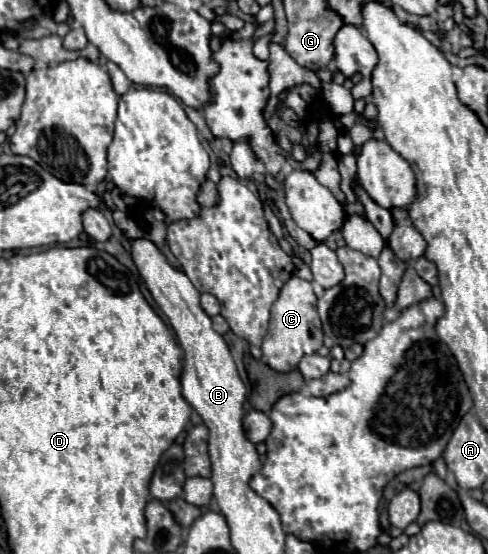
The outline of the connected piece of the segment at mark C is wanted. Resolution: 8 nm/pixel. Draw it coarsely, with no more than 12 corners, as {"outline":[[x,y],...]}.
{"outline":[[291,276],[271,308],[265,362],[291,372],[323,346],[311,282]]}

